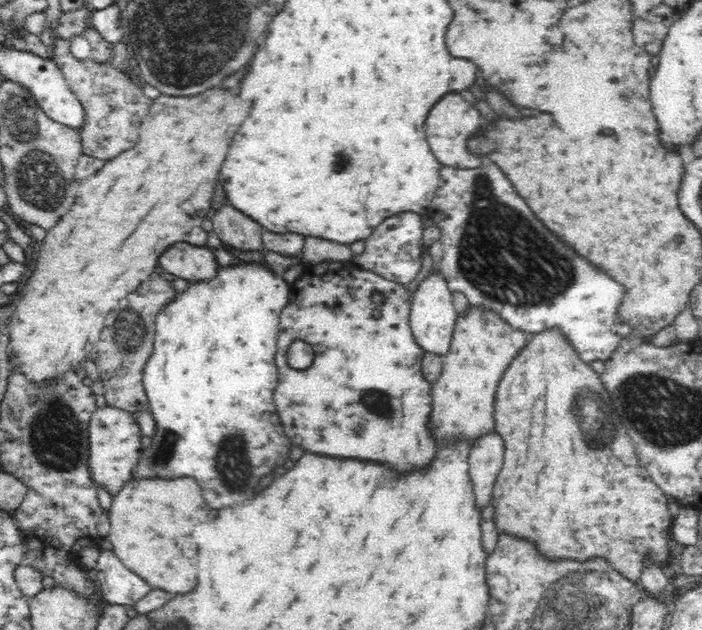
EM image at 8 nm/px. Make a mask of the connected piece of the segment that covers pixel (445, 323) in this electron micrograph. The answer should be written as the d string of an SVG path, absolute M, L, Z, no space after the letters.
M434 270L422 280L411 298L410 328L414 333L416 343L426 352L444 356L450 350L454 325L458 312L453 304L453 297L444 275L437 274Z

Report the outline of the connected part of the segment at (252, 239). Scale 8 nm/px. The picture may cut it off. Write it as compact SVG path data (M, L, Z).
M224 206L210 221L222 245L240 251L258 251L263 254L266 252L262 243L262 234L266 229L240 210Z

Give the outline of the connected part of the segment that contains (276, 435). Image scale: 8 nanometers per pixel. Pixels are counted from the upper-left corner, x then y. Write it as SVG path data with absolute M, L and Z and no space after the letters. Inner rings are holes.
M244 263L238 264L238 266L219 267L216 277L205 281L189 282L185 291L178 293L173 302L166 304L162 310L158 311L155 316L155 330L152 340L154 352L146 360L142 379L144 391L148 397L149 412L154 415L154 421L156 421L156 434L151 438L154 448L142 449L140 452L138 466L134 468L136 476L142 476L142 478L192 476L198 482L204 482L200 486L204 490L206 502L212 508L224 508L224 506L242 504L244 500L248 500L252 496L252 490L258 486L260 478L270 474L276 468L276 464L282 464L290 456L292 444L282 430L282 424L280 424L280 418L278 418L276 406L274 406L274 390L278 386L278 366L274 362L274 358L276 358L274 354L276 354L276 342L278 342L278 330L280 330L279 316L288 305L290 294L291 284L286 282L281 275L274 274L267 264Z

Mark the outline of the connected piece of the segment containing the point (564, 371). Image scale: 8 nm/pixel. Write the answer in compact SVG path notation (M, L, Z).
M550 327L537 333L530 334L526 346L510 362L506 373L499 381L496 390L496 400L494 400L494 430L498 431L504 439L504 462L502 470L494 484L492 500L495 506L494 521L498 527L498 534L508 533L514 537L530 539L538 548L540 554L546 555L548 559L574 559L586 560L586 558L596 558L602 556L610 560L610 565L620 571L626 579L638 583L643 562L646 559L656 561L658 565L664 566L670 553L668 539L670 538L671 524L673 517L668 510L668 497L663 490L651 480L650 473L639 461L635 452L634 442L626 432L626 426L622 425L622 418L618 416L618 411L612 404L610 393L606 392L606 386L600 379L601 375L594 372L592 366L580 358L576 349L570 345L570 341L564 337L562 330L558 327Z

